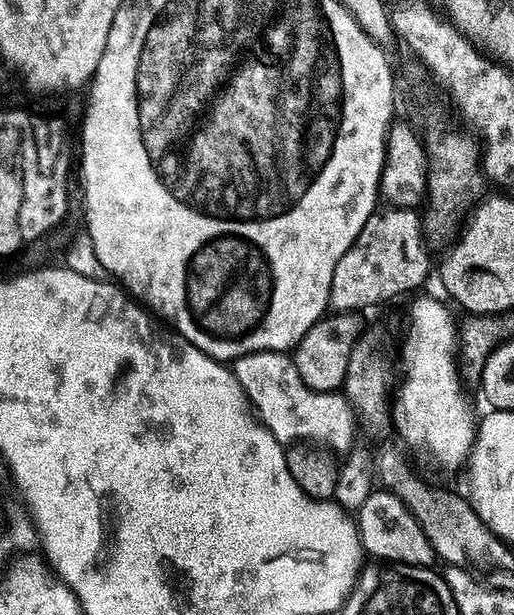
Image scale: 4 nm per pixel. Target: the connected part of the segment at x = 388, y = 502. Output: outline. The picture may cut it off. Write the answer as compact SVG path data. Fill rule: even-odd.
M385 488L371 489L368 500L356 511L358 534L362 538L362 548L371 559L386 564L400 566L433 567L436 555L424 528L412 516L409 508Z

